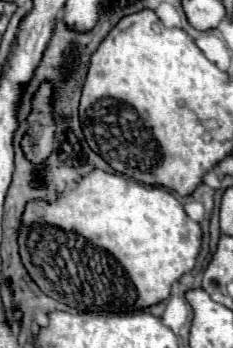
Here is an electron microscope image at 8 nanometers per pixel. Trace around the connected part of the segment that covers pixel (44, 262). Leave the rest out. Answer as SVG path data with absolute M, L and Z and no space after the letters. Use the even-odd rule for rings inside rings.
M92 170L84 180L78 182L78 186L74 190L66 190L56 202L44 202L44 200L32 200L28 202L24 216L22 216L22 228L20 228L20 236L18 236L18 244L20 244L20 256L22 256L22 264L26 266L28 274L32 276L32 280L40 286L40 290L66 304L76 308L78 312L110 312L110 314L132 314L138 310L144 310L152 304L158 304L162 300L166 300L170 296L170 288L174 282L178 282L184 274L188 274L194 264L196 258L200 254L202 248L202 228L198 222L194 222L192 218L188 218L188 214L184 212L182 202L170 194L168 190L160 188L160 186L151 186L137 182L133 178L124 176L117 172L104 172L104 170Z

